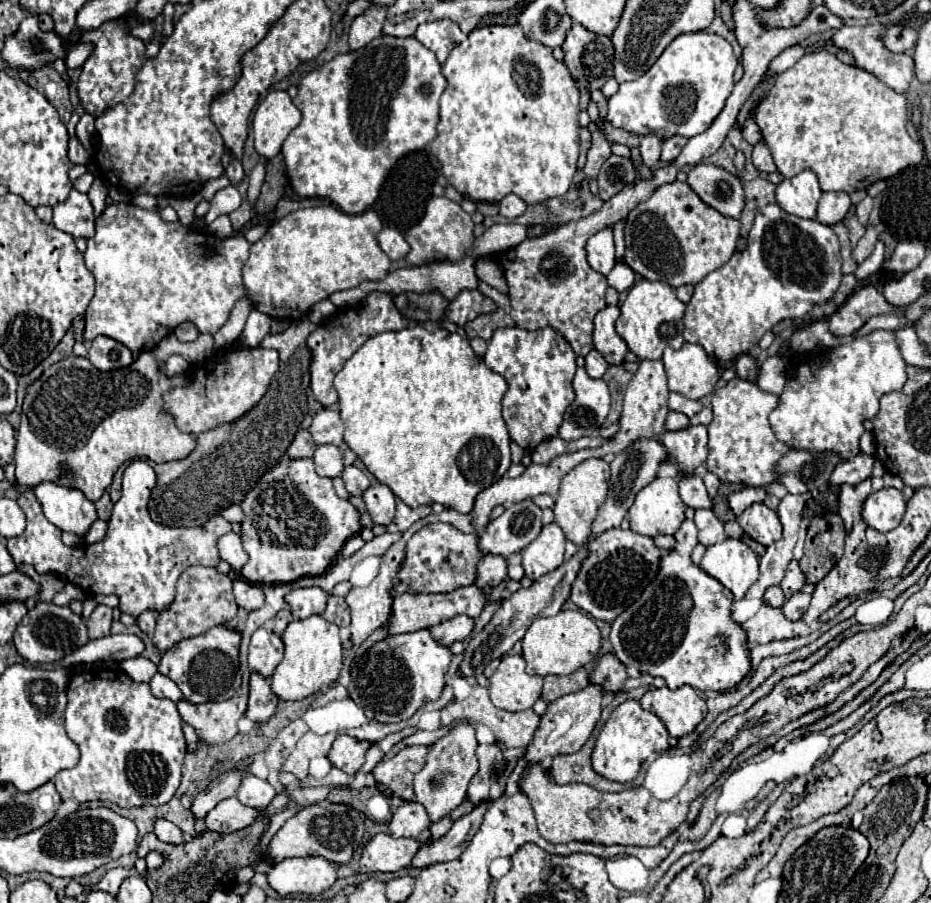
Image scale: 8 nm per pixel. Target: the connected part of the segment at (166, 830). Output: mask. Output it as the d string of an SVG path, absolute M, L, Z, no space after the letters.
M156 819L154 833L164 843L172 843L172 845L182 843L182 831L172 821L168 821L168 819Z

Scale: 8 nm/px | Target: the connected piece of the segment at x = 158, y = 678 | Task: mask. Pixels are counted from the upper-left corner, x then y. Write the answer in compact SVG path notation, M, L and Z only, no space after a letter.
M156 673L156 675L152 677L150 687L152 687L152 695L154 695L154 697L166 697L166 699L170 699L170 701L174 701L174 703L182 699L182 693L180 693L180 689L176 687L176 683L170 681L168 677L164 677L162 673Z

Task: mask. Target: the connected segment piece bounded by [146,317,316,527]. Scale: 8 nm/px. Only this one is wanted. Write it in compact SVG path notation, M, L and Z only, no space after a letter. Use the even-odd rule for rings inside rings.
M306 317L292 323L284 333L266 335L262 347L276 347L280 353L280 369L272 379L268 395L242 419L222 425L198 435L196 449L182 461L154 463L146 459L156 471L158 483L150 497L150 515L156 523L168 527L196 527L218 515L240 499L256 485L256 479L286 453L304 415L306 415L306 389L310 385L308 365L310 353L306 337L316 329ZM198 515L198 519L196 519Z

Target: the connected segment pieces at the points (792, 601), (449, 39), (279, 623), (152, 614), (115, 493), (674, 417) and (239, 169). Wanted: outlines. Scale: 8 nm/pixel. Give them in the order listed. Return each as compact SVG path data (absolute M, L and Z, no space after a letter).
M798 591L798 593L794 593L794 595L784 603L782 611L784 611L786 619L796 621L796 619L802 617L802 613L808 609L808 605L810 605L810 595L804 593L804 591Z
M450 19L424 23L424 25L420 25L416 29L414 37L424 47L428 47L430 51L434 51L440 63L444 63L448 59L450 51L466 39L466 35L460 31L460 27L456 23L452 23Z
M284 607L276 617L274 617L274 621L276 621L276 627L274 627L274 633L278 633L278 635L282 635L282 631L286 629L286 625L292 621L292 613L290 613L290 609L288 607Z
M144 611L144 613L136 619L136 625L140 627L142 633L150 633L150 631L154 629L154 625L156 625L156 617L158 617L156 611Z
M126 461L124 464L122 464L117 472L114 475L112 485L110 485L110 499L112 499L112 503L116 503L118 499L121 497L121 482L122 482L122 476L123 473L130 464L130 461Z
M670 411L670 413L668 413L666 429L678 431L678 429L684 429L684 427L688 427L688 425L690 425L690 421L688 421L688 417L686 417L684 413L676 413L676 411Z
M234 159L228 167L226 167L226 177L230 179L232 185L238 185L242 179L244 179L244 167L238 159Z

